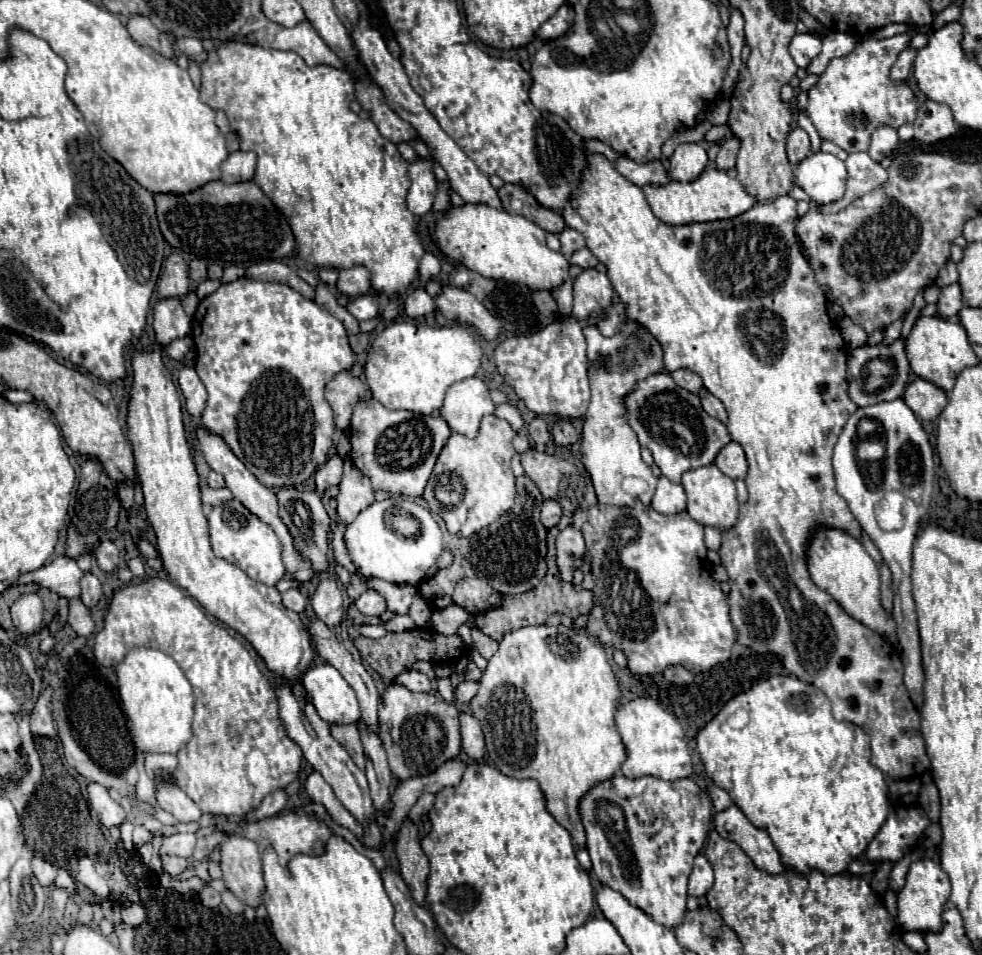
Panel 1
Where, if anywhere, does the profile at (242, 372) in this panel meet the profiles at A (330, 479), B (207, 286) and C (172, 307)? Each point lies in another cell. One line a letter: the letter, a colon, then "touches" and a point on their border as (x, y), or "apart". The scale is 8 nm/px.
A: touches (322, 464)
B: touches (212, 292)
C: touches (190, 326)

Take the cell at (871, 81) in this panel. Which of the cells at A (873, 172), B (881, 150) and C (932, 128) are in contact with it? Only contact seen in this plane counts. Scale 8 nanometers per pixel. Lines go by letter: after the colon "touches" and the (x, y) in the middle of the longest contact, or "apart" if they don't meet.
A: touches (857, 151)
B: touches (875, 129)
C: touches (917, 112)

